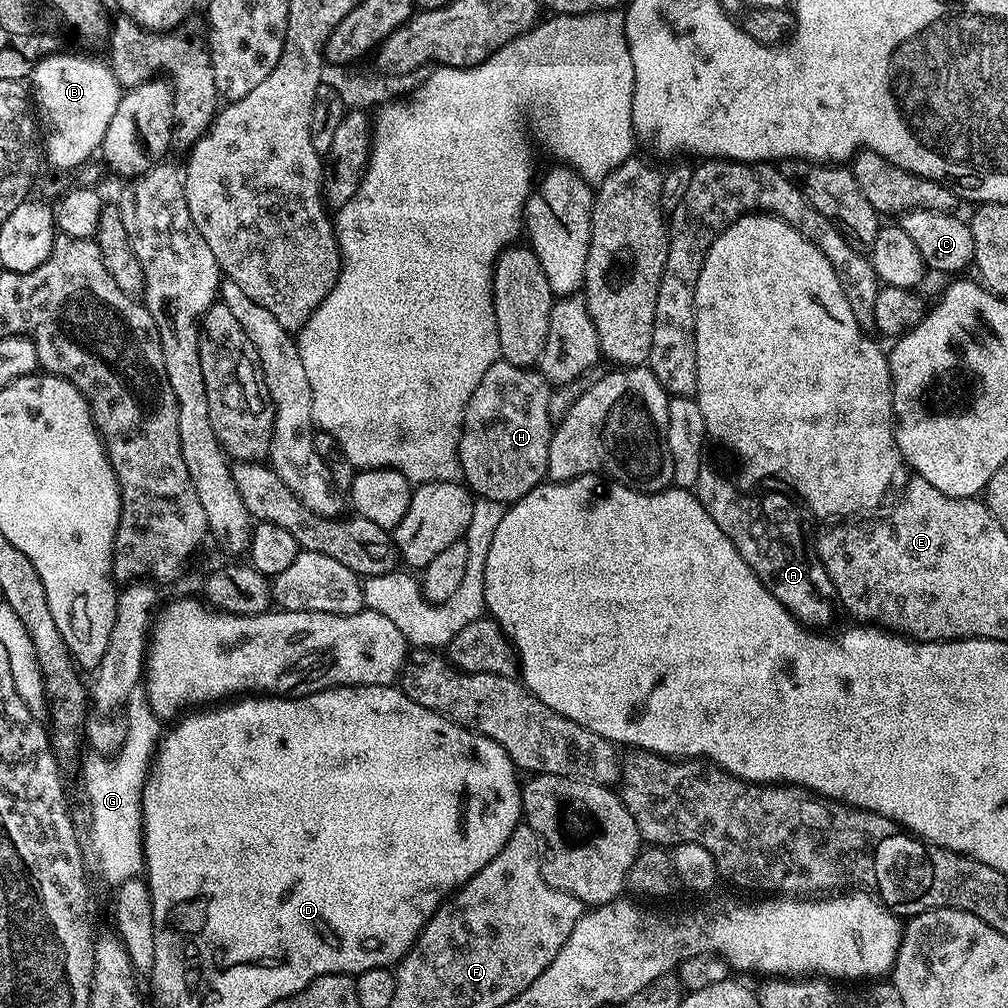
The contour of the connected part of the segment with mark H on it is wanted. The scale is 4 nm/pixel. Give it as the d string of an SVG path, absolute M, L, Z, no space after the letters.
M503 358L495 360L490 370L482 374L482 382L478 382L474 394L470 394L460 435L462 480L477 497L490 498L494 502L511 506L526 494L530 494L530 490L545 483L554 431L554 421L547 408L551 392L550 381L535 367L523 368Z

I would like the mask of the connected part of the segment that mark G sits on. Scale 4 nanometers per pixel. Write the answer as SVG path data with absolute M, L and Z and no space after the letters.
M143 687L136 688L130 694L126 715L126 742L115 756L109 758L88 754L84 760L84 796L88 799L86 852L109 886L139 877L145 871L140 799L162 735L162 721L148 704L148 693Z

